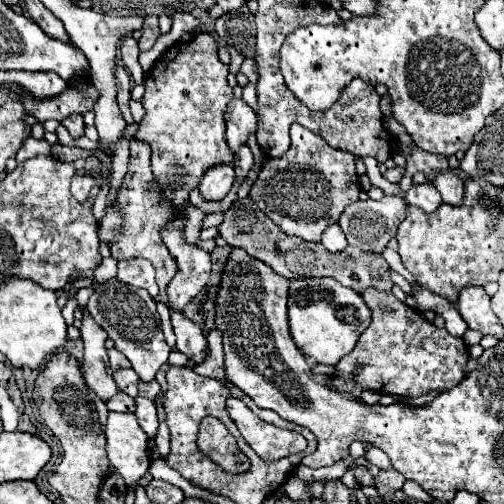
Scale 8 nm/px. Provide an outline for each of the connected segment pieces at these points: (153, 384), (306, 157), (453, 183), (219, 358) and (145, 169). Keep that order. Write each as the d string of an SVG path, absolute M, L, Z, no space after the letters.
M151 380L151 382L139 382L139 396L145 396L145 398L151 398L155 400L159 396L159 384L157 380Z
M293 124L291 148L279 156L269 158L251 188L253 202L287 234L299 236L307 242L321 242L321 232L337 222L343 210L359 200L359 178L355 172L355 156L331 148L321 136Z
M451 170L441 172L435 176L435 186L443 196L443 202L451 206L459 206L463 202L463 178L459 174L453 174Z
M211 330L207 336L207 344L209 344L209 356L205 358L203 364L195 364L193 372L197 372L199 376L209 376L209 378L217 378L219 382L225 382L225 370L223 370L223 344L221 344L221 336L219 330Z
M131 140L129 142L129 170L125 174L125 180L121 184L115 208L121 212L123 216L123 226L121 232L117 236L117 240L109 246L111 256L115 260L123 260L123 258L147 258L155 270L157 270L157 284L159 284L159 294L155 296L155 302L167 302L167 284L171 282L171 278L177 272L175 260L171 258L167 246L163 244L161 236L159 236L159 228L163 228L171 218L173 218L173 206L171 202L163 196L163 192L159 192L159 188L155 188L153 184L153 172L151 172L151 148L149 144L141 144L139 140Z

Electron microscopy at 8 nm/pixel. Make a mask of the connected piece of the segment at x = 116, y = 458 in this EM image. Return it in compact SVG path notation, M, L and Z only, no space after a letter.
M109 412L105 438L111 466L121 474L127 484L137 482L149 470L147 436L139 428L137 418L127 412Z

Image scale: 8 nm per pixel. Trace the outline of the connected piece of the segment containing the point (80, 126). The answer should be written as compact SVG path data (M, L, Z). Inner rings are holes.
M67 116L67 120L63 120L61 124L69 130L69 134L71 134L73 138L81 138L81 136L83 136L83 130L85 130L83 116Z

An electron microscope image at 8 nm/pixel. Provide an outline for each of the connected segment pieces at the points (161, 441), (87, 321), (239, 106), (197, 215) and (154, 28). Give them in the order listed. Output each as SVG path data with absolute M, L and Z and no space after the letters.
M165 422L159 424L159 432L157 432L157 438L155 438L155 444L157 444L157 450L161 454L161 458L167 458L167 452L169 452L169 428Z
M85 314L83 326L81 326L81 338L85 342L85 358L81 364L81 372L85 378L85 384L103 400L111 400L111 396L117 394L117 384L113 380L113 372L109 368L109 358L105 350L107 332L95 324L95 320Z
M231 100L225 110L225 122L227 122L227 144L233 152L237 152L239 146L247 142L247 136L255 132L257 114L243 100Z
M191 204L185 208L187 214L187 226L185 226L185 240L189 240L189 244L197 244L199 242L199 232L203 228L203 218L205 212L199 208L193 208Z
M145 16L143 20L143 28L141 28L141 38L139 38L139 48L141 52L153 48L153 44L159 38L159 24L157 24L157 16Z

